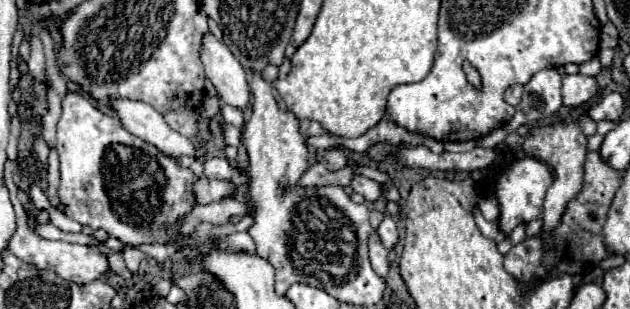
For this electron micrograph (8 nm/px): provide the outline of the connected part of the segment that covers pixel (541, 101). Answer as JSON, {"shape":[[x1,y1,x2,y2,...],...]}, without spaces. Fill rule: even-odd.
{"shape":[[542,69,532,75,532,79,524,85,524,95,520,105,516,107,516,115,500,129,488,133,484,139,478,141,480,147,496,147,502,143,508,133,516,131,520,125,534,125,538,121,550,119,562,107,560,95,560,81,556,69]]}

